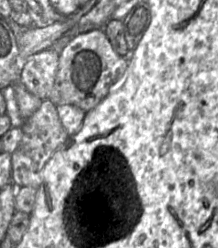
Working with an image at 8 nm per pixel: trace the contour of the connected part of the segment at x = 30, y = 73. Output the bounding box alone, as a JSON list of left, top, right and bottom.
[20,48,59,100]

